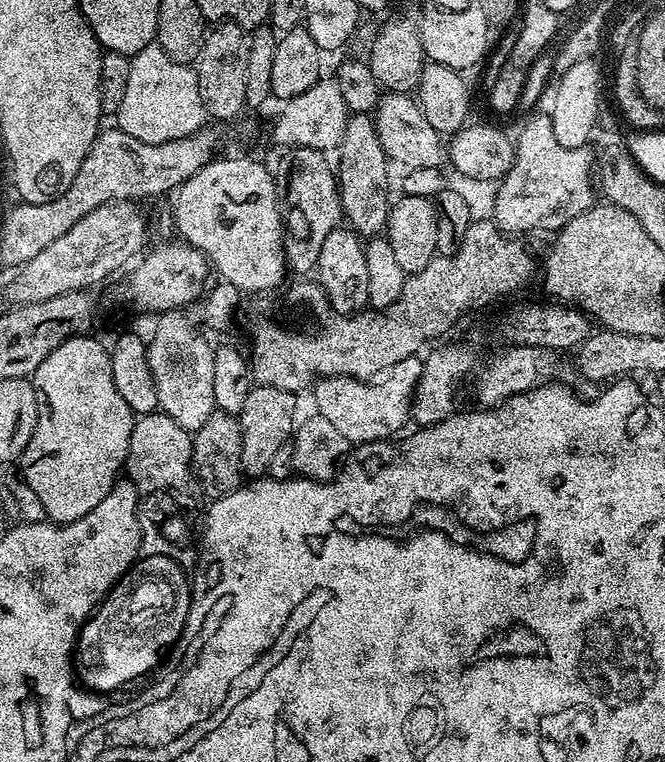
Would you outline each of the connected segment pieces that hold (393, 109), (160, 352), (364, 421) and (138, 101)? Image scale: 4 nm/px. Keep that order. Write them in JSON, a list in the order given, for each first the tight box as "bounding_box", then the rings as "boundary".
[{"bounding_box":[374,91,446,168],"boundary":[[[385,91],[381,95],[374,109],[374,119],[376,121],[376,130],[378,138],[382,142],[382,150],[388,155],[389,161],[393,165],[401,164],[404,168],[440,168],[446,164],[446,140],[441,133],[426,122],[426,114],[422,114],[420,105],[415,95],[407,92],[389,92]]]},{"bounding_box":[147,314,214,434],"boundary":[[[164,314],[159,317],[152,340],[147,341],[148,361],[158,390],[159,411],[165,412],[178,426],[195,434],[212,416],[214,402],[214,348],[208,345],[197,325],[184,314]]]},{"bounding_box":[312,355,423,444],"boundary":[[[415,355],[396,362],[382,377],[371,381],[352,376],[323,377],[312,390],[315,409],[320,416],[333,422],[338,434],[350,444],[391,439],[399,435],[411,419],[412,400],[423,369],[423,359]]]},{"bounding_box":[114,42,206,144],"boundary":[[[155,42],[138,50],[130,59],[126,95],[122,97],[122,106],[115,112],[114,120],[130,138],[151,144],[186,138],[201,131],[205,127],[206,113],[202,94],[198,94],[195,67],[174,62],[174,58]]]}]

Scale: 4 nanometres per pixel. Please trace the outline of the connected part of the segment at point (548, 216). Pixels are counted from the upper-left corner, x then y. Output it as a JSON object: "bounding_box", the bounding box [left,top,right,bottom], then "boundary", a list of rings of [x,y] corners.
{"bounding_box":[491,115,594,234],"boundary":[[[551,115],[532,116],[524,124],[524,129],[514,140],[516,157],[510,170],[499,181],[496,201],[492,204],[491,219],[497,228],[505,234],[524,234],[520,232],[549,232],[555,234],[566,227],[578,214],[582,214],[594,203],[594,152],[591,147],[571,148],[558,143],[554,138],[554,126]]]}

